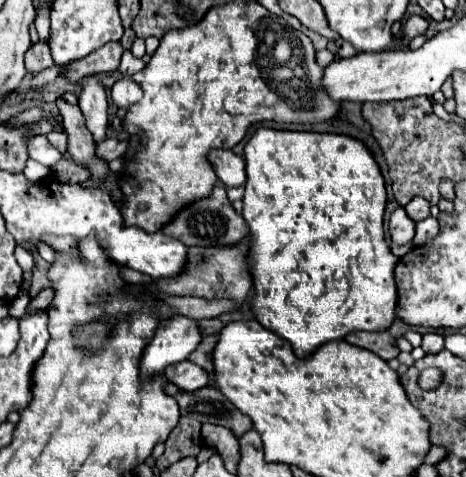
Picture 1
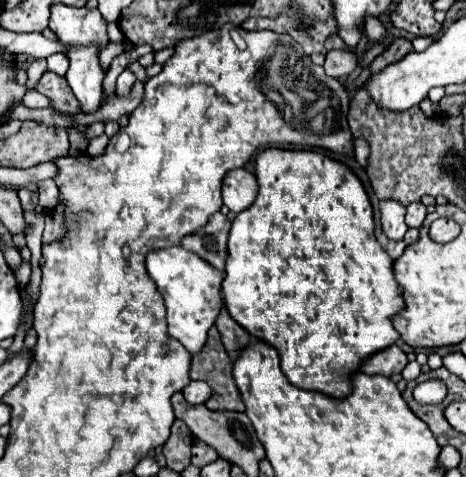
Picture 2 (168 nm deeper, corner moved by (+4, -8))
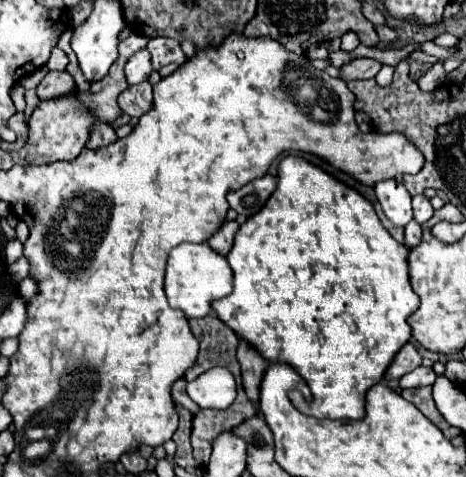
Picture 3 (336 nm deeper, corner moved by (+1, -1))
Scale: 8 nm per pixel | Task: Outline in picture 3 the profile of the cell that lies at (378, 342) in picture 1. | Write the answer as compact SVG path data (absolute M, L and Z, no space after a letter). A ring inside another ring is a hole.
M408 343L406 347L402 347L402 351L396 355L396 359L392 361L392 365L388 367L384 379L386 379L386 381L390 381L390 379L400 379L402 375L414 371L414 369L420 367L420 365L422 365L422 355L418 353L418 349L416 349L412 343Z

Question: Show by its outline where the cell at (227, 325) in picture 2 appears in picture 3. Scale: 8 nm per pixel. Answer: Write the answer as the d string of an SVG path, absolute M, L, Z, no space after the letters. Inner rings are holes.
M240 341L240 345L238 345L238 361L242 367L244 391L246 391L248 399L254 403L256 413L262 415L260 413L260 383L268 369L268 363L262 361L262 357L258 357L258 353L254 353L254 349L244 345L244 341Z

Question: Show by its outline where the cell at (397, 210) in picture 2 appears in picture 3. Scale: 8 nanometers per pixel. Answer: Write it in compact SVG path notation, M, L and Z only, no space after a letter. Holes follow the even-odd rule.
M380 181L380 185L376 185L374 191L384 215L394 225L404 227L412 219L412 195L400 181Z

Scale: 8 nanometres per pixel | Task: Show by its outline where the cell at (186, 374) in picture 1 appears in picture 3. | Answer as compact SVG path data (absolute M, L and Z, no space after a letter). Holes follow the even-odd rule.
M212 367L188 383L188 395L200 409L228 409L236 399L236 381L226 367Z

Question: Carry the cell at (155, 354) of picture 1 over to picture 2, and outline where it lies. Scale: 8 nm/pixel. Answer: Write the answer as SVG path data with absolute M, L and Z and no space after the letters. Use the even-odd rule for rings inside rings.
M171 246L163 250L153 250L145 258L147 274L149 278L157 284L157 290L163 294L165 306L167 306L167 334L169 338L179 340L189 354L197 354L205 340L207 332L213 326L223 298L221 298L221 282L223 282L223 272L211 268L207 262L199 260L193 252L187 252L181 246Z

